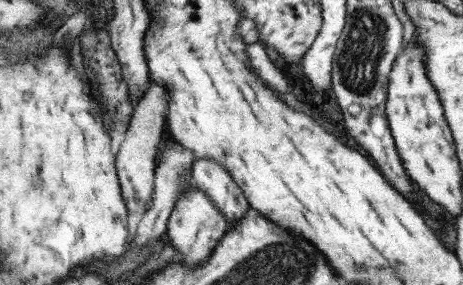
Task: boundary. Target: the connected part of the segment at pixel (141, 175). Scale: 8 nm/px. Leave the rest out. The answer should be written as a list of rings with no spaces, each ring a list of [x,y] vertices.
[[[150,82],[145,95],[134,108],[135,113],[126,130],[126,137],[116,155],[116,171],[121,194],[129,212],[145,213],[153,201],[156,159],[160,154],[160,143],[165,138],[166,111],[169,105],[169,92],[165,86]]]

